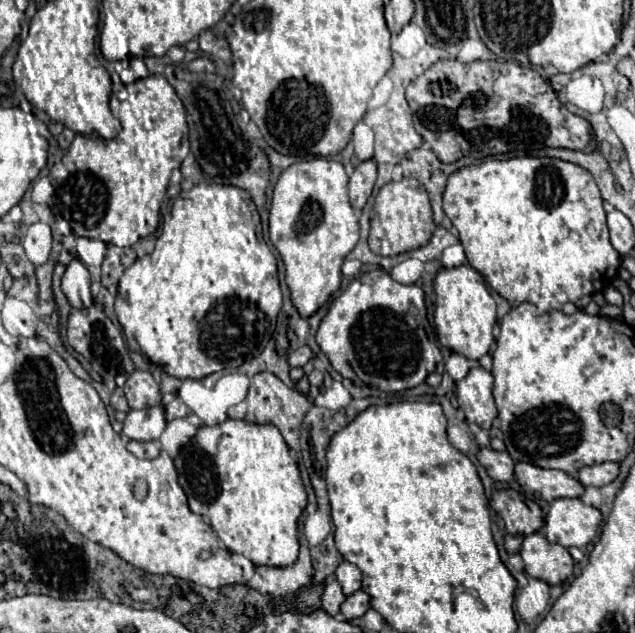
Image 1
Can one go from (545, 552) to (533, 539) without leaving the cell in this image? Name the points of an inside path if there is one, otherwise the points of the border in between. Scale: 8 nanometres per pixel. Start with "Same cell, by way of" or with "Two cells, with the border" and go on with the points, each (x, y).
Same cell, by way of (541, 544)

